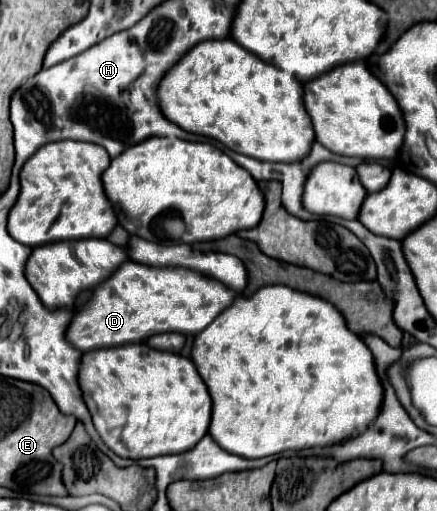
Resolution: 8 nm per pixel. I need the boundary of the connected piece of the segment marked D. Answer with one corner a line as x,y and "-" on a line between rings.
122,263
110,281
94,287
92,297
76,311
68,325
68,341
82,353
118,347
126,343
142,343
152,335
176,331
196,335
208,327
232,301
236,293
216,279
204,277
184,267
146,267
140,263

